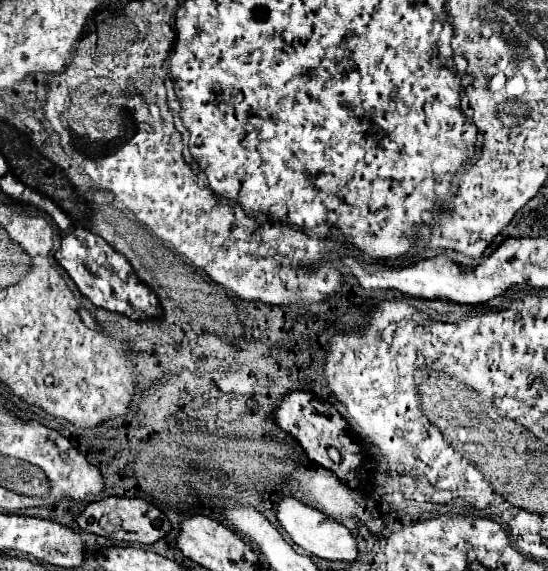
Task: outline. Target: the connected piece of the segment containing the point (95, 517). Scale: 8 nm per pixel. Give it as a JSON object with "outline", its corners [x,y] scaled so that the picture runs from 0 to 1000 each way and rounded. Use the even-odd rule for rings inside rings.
{"outline":[[[201,869],[179,879],[161,879],[157,897],[139,904],[139,914],[153,932],[168,932],[179,939],[197,939],[223,949],[255,949],[255,953],[281,953],[299,935],[310,932],[310,914],[292,890],[259,876],[259,872],[226,872],[226,869]],[[186,911],[186,918],[182,918]]]}

